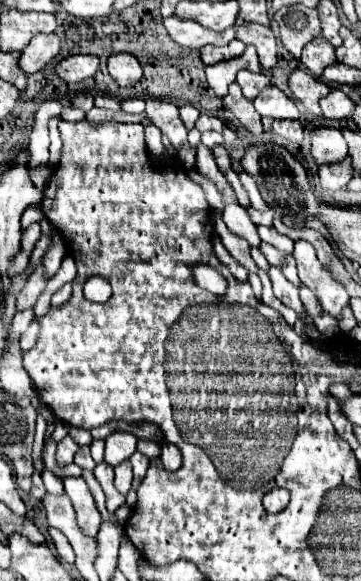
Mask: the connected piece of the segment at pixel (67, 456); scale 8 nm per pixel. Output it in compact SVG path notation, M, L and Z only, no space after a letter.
M66 436L62 442L58 442L58 452L56 452L58 462L60 464L70 464L74 454L76 454L76 450L78 450L78 444L70 436Z

